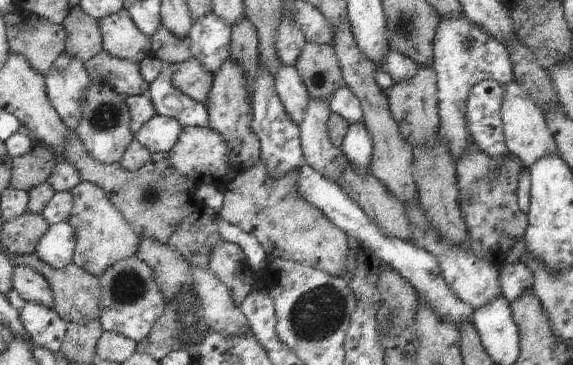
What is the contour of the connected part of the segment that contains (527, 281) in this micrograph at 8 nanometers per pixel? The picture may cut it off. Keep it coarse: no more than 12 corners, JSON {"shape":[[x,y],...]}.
{"shape":[[525,262],[499,267],[502,295],[509,303],[532,291]]}

